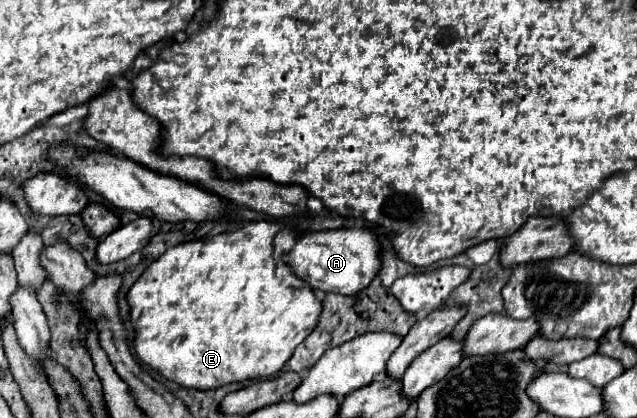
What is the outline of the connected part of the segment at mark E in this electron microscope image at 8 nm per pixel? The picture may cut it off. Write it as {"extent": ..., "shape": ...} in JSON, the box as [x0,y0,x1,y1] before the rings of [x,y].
{"extent":[127,222,321,390],"shape":[[[251,222],[243,230],[173,246],[137,278],[137,284],[127,292],[127,304],[135,328],[133,352],[141,364],[157,370],[169,382],[195,390],[215,390],[231,382],[267,378],[283,368],[293,350],[315,328],[321,302],[301,278],[277,272],[277,268],[283,268],[281,256],[285,256],[285,248],[297,232],[287,226],[273,236],[273,232],[259,232],[257,224],[273,230],[273,224]]]}

